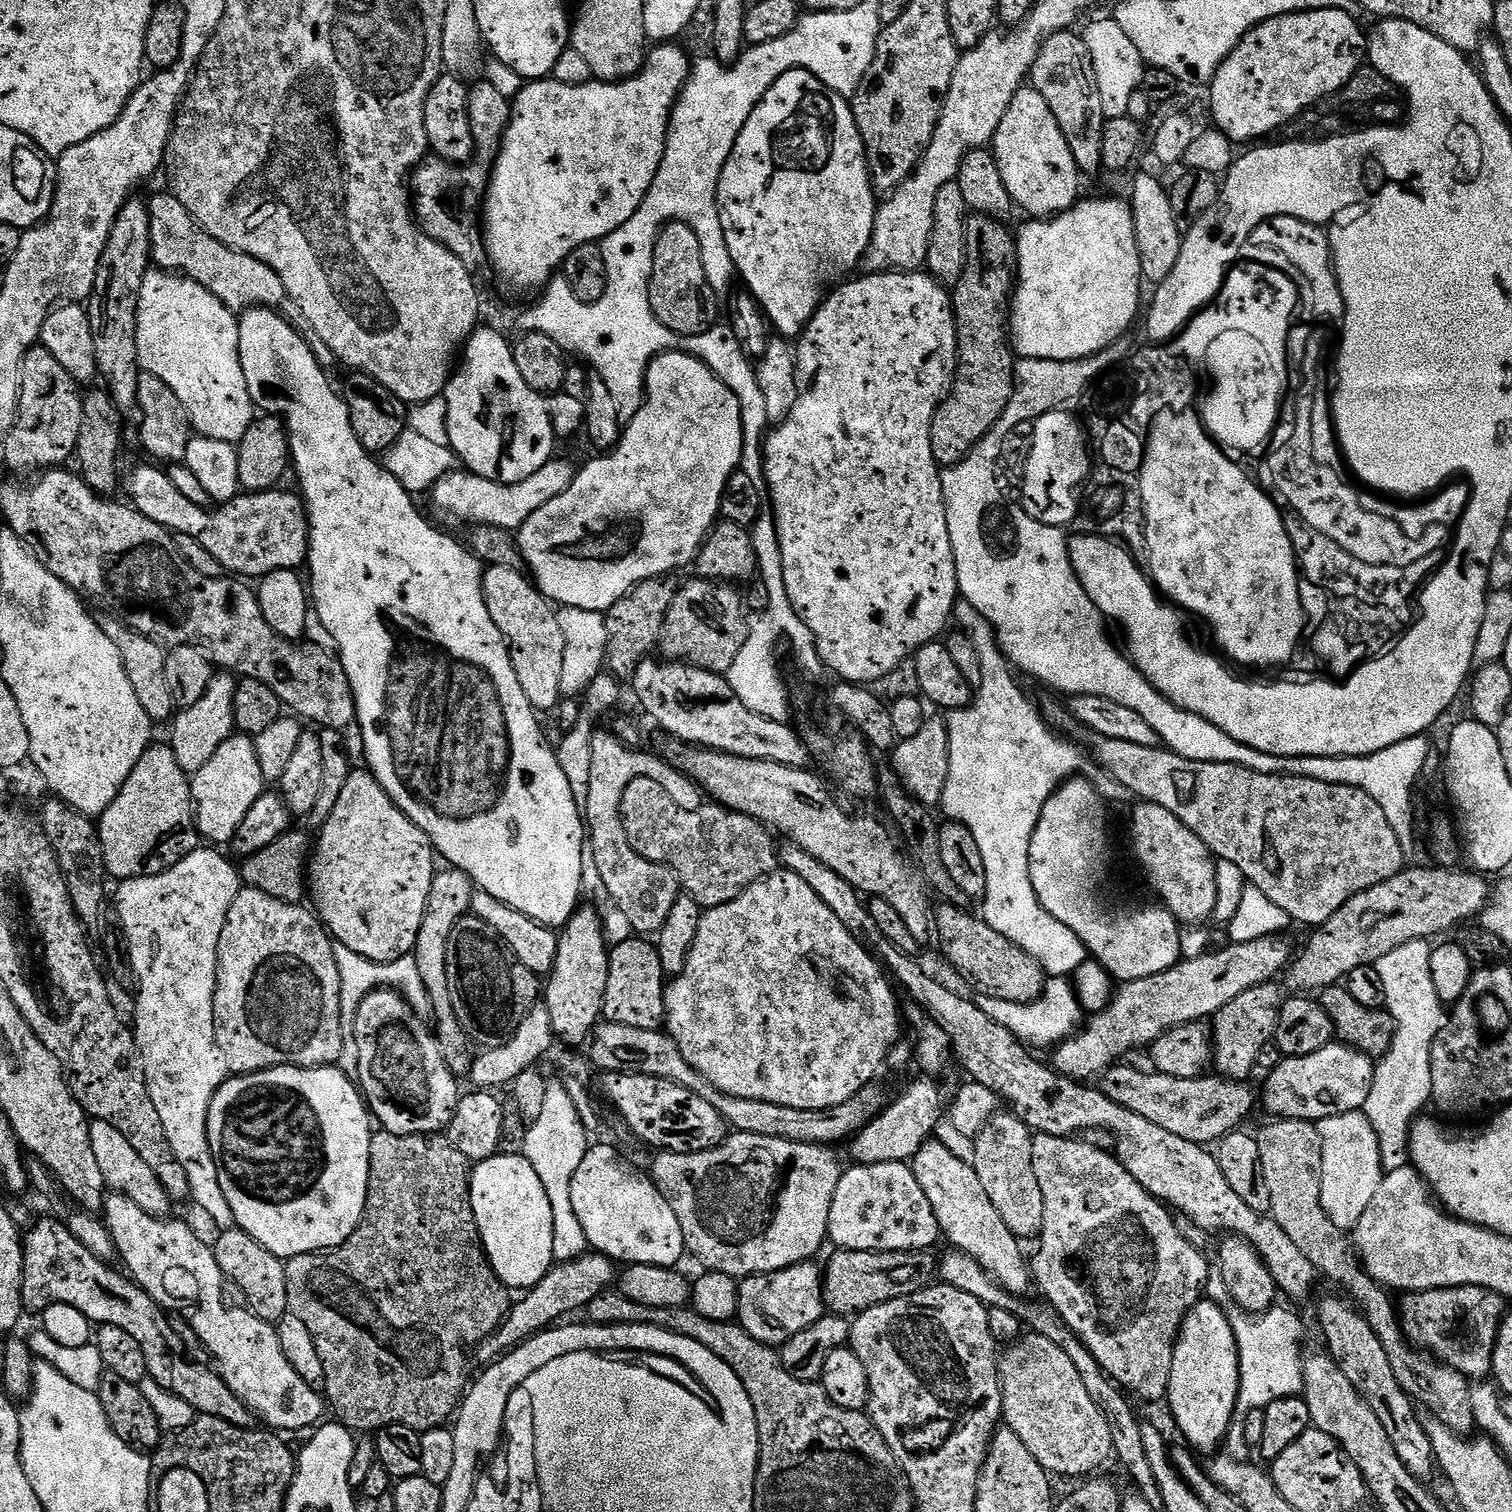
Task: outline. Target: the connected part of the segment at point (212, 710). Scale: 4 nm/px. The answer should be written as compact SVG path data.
M213 675L206 694L202 694L202 698L198 698L198 702L193 708L184 708L175 717L174 723L171 725L173 728L170 746L178 758L178 766L182 766L184 772L191 774L202 770L202 766L206 766L206 762L210 762L210 758L214 758L218 746L222 746L222 742L226 742L234 735L236 726L234 698L236 697L237 683L235 675Z

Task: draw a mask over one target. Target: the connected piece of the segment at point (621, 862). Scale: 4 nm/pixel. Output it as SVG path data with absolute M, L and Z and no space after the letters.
M612 730L594 732L590 792L582 815L586 821L586 838L594 842L594 859L598 874L602 874L602 882L606 882L609 901L616 904L618 910L626 914L626 918L630 918L633 933L658 934L669 917L674 902L681 896L682 889L671 868L642 858L642 854L638 854L630 846L620 817L622 794L626 794L626 786L630 786L634 778L651 778L668 791L670 798L674 798L674 802L678 802L682 810L698 810L706 803L706 796L675 763L667 759L659 760L650 752L640 751L639 747L625 744Z

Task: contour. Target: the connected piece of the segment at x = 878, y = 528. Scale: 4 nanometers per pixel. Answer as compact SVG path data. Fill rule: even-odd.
M924 270L874 272L861 277L861 280L849 279L829 291L808 327L800 333L800 345L796 344L794 348L797 390L800 393L788 416L767 433L763 473L768 482L767 493L769 490L772 494L770 508L773 508L771 511L774 513L777 540L780 543L783 591L792 600L800 620L813 632L823 667L828 672L832 671L841 681L872 686L875 680L876 683L883 681L884 676L894 670L894 666L905 663L923 644L933 643L939 637L936 635L953 619L953 608L958 599L956 563L954 550L950 546L950 530L946 526L941 469L934 458L934 450L930 450L930 426L938 406L952 393L960 355L956 341L954 300L949 289L940 281Z

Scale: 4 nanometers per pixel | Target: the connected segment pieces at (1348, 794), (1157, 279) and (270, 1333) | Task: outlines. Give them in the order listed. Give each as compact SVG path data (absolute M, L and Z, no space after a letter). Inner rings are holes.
M1096 736L1092 752L1096 755L1096 760L1101 764L1099 766L1105 773L1112 775L1126 786L1133 797L1139 801L1149 804L1157 804L1158 806L1166 806L1166 810L1170 810L1170 814L1174 814L1174 818L1178 818L1182 822L1182 826L1186 826L1190 830L1194 830L1194 834L1198 834L1198 838L1202 838L1202 842L1206 842L1206 846L1212 851L1212 855L1225 860L1226 862L1234 862L1234 866L1238 866L1238 870L1242 870L1245 881L1251 887L1262 890L1262 894L1266 894L1266 898L1270 898L1270 902L1274 902L1278 906L1282 906L1282 910L1286 910L1289 921L1300 924L1312 924L1311 926L1319 926L1339 910L1342 906L1346 906L1346 902L1350 902L1350 898L1354 898L1354 894L1362 894L1362 890L1370 890L1370 886L1378 886L1378 882L1386 882L1390 878L1394 878L1406 867L1406 849L1400 845L1398 834L1394 834L1394 826L1390 826L1386 813L1382 811L1382 806L1378 806L1378 802L1374 802L1374 798L1370 798L1370 794L1366 794L1362 790L1358 790L1354 786L1338 786L1330 782L1318 782L1314 778L1306 778L1305 776L1275 776L1274 774L1262 774L1250 770L1246 766L1238 766L1237 764L1227 764L1226 762L1194 762L1190 758L1182 758L1177 752L1173 752L1167 746L1134 746L1134 742L1122 742L1118 738L1106 738L1105 736Z
M1144 172L1132 184L1132 217L1138 238L1138 252L1140 254L1140 274L1152 286L1159 286L1174 274L1174 266L1178 266L1178 258L1182 254L1184 236L1182 222L1176 216L1172 205L1172 193L1156 176ZM1181 228L1181 232L1180 232Z
M108 1194L104 1197L104 1207L102 1209L102 1219L104 1225L108 1227L108 1233L114 1238L114 1246L116 1247L116 1255L119 1263L124 1263L123 1267L126 1269L127 1275L131 1277L135 1283L140 1285L140 1289L143 1292L148 1292L150 1298L156 1301L165 1313L173 1314L177 1312L178 1315L184 1316L184 1320L188 1323L188 1328L197 1336L198 1339L204 1343L204 1348L217 1360L219 1373L221 1378L226 1382L226 1386L237 1396L242 1403L244 1403L248 1411L260 1416L265 1420L267 1427L272 1430L279 1430L284 1432L300 1432L303 1428L312 1430L317 1427L325 1419L324 1412L326 1413L326 1400L323 1395L317 1389L311 1388L306 1382L302 1382L301 1376L298 1374L298 1370L294 1370L294 1366L290 1366L289 1359L286 1358L286 1354L282 1352L282 1342L278 1342L278 1334L276 1333L276 1324L264 1320L261 1316L257 1316L255 1312L249 1310L247 1307L241 1306L241 1308L228 1309L224 1305L224 1284L226 1285L226 1277L224 1271L218 1266L216 1261L216 1254L211 1243L208 1244L204 1240L200 1240L200 1236L192 1228L187 1228L180 1220L172 1220L173 1218L161 1218L159 1216L151 1216L146 1214L146 1210L142 1210L142 1206L137 1206L136 1203L130 1202L128 1196L117 1196L115 1194Z

